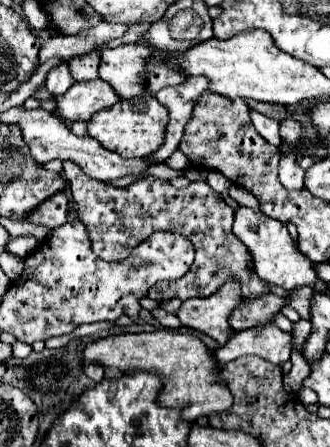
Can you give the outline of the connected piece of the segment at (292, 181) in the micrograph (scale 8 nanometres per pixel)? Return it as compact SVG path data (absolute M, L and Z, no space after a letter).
M297 149L295 151L287 151L279 161L279 181L289 191L303 189L303 169L295 163L299 153L301 151L297 151Z

